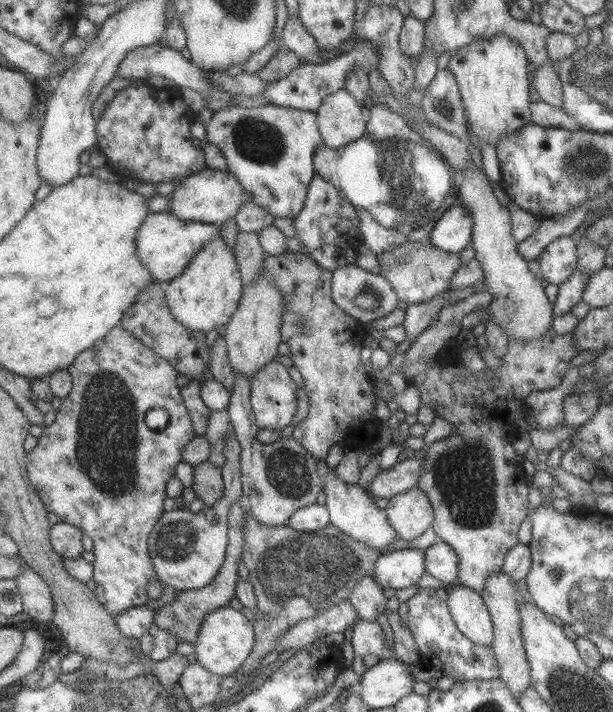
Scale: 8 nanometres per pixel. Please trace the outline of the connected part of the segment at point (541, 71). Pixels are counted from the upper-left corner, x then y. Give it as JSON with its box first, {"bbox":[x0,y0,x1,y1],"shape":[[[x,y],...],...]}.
{"bbox":[534,60,564,110],"shape":[[[547,60],[541,68],[535,70],[534,86],[540,101],[564,110],[562,81],[552,60]]]}

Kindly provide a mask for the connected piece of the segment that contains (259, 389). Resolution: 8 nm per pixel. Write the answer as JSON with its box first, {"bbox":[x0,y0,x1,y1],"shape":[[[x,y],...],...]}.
{"bbox":[251,361,297,430],"shape":[[[272,361],[251,382],[251,406],[259,430],[282,430],[297,410],[297,385],[288,368]]]}

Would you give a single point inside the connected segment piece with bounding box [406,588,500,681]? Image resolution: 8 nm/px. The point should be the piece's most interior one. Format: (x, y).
(442, 646)

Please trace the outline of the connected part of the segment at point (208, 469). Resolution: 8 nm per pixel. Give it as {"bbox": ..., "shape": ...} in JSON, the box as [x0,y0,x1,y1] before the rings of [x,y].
{"bbox":[193,460,225,507],"shape":[[[209,460],[193,466],[193,490],[207,507],[220,500],[225,489],[221,468]]]}

